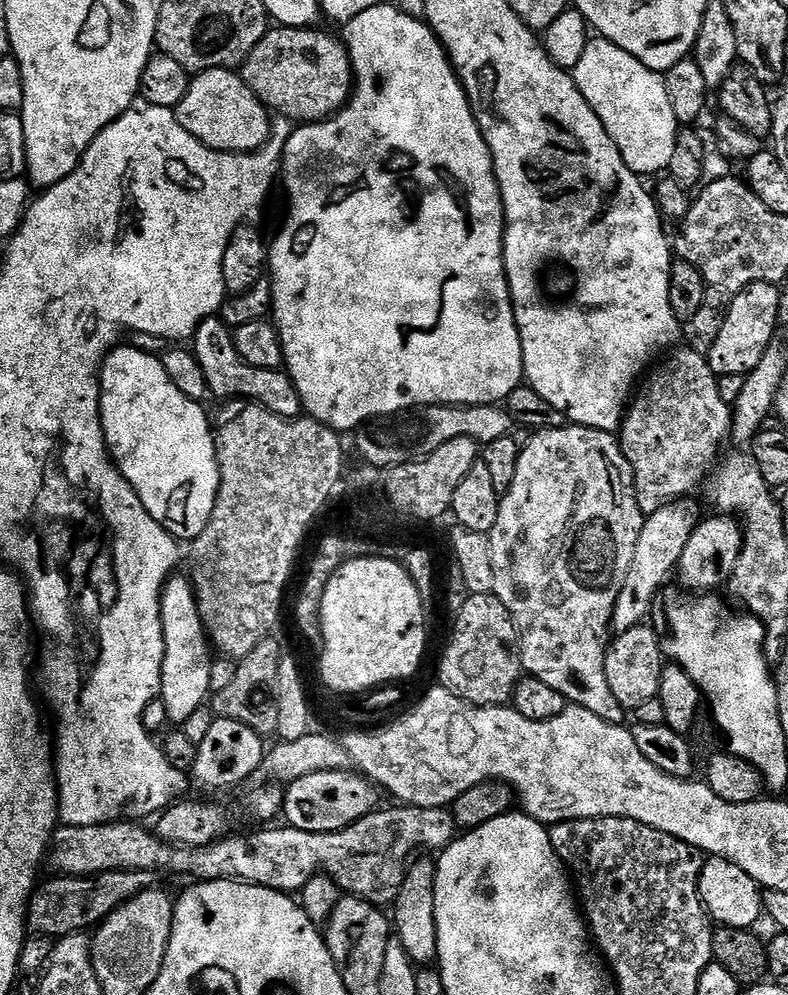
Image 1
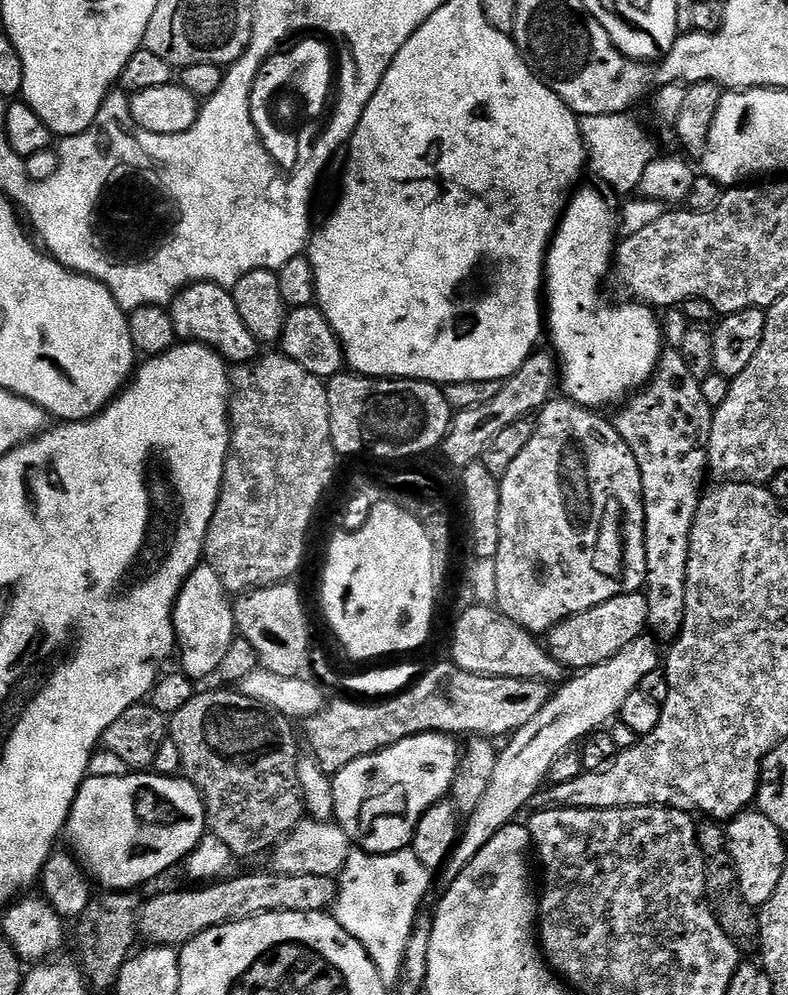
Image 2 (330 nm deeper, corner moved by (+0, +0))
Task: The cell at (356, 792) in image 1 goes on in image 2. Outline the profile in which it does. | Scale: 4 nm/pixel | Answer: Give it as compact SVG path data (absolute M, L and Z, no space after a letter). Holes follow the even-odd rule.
M423 732L402 738L402 742L394 742L380 752L350 762L350 766L332 776L335 823L340 825L340 829L359 851L371 852L373 856L405 851L422 814L426 814L428 808L441 803L451 793L456 767L460 765L462 755L461 745L456 745L452 740L455 739L451 735L442 732Z

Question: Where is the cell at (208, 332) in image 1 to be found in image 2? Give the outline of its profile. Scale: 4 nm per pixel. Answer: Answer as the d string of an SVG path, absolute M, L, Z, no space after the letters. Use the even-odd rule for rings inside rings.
M190 284L170 305L177 341L195 342L214 349L229 365L248 364L261 355L261 345L246 330L229 289L220 284Z

